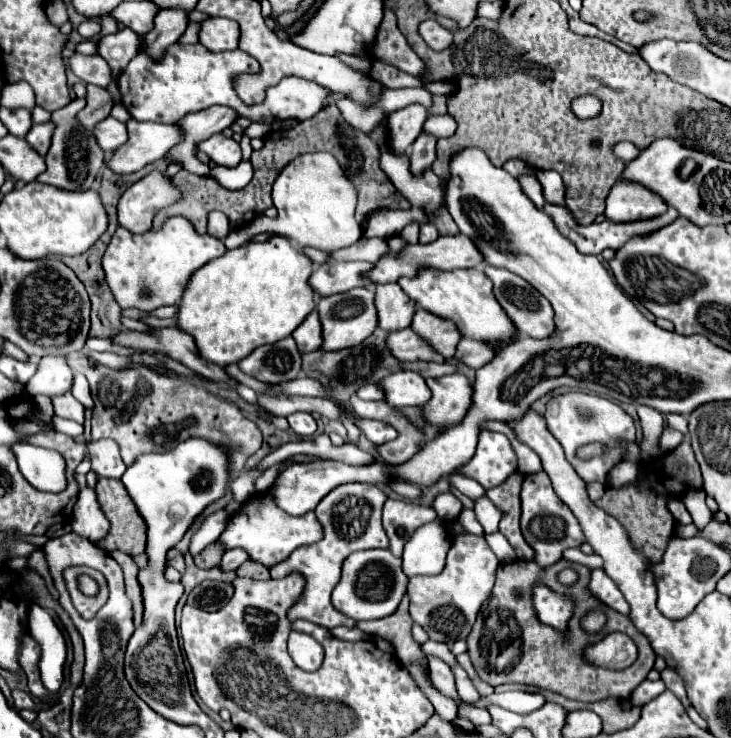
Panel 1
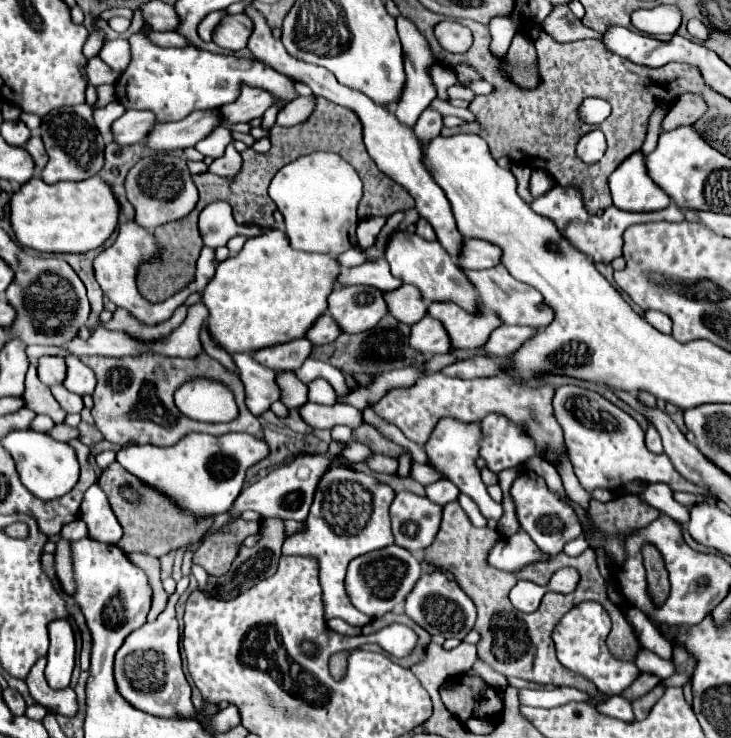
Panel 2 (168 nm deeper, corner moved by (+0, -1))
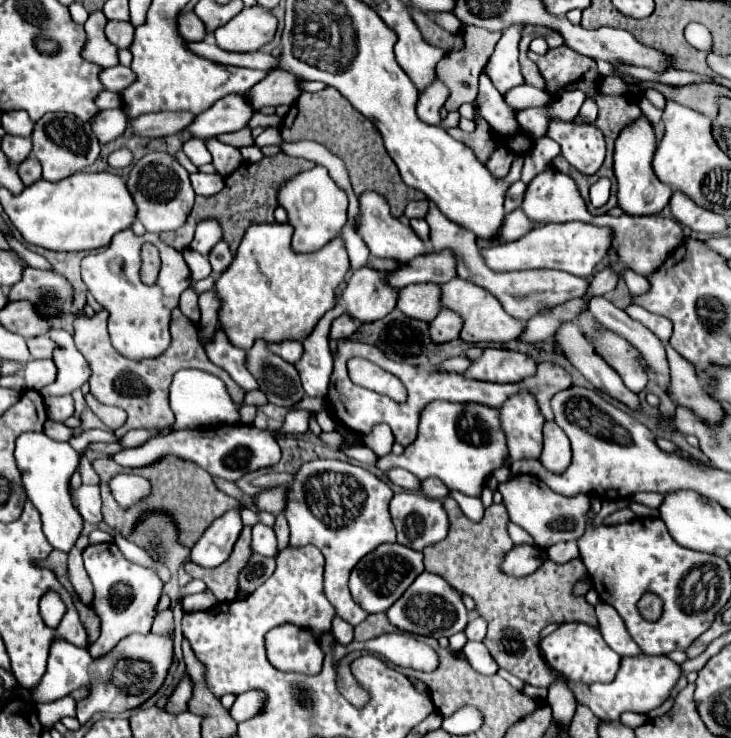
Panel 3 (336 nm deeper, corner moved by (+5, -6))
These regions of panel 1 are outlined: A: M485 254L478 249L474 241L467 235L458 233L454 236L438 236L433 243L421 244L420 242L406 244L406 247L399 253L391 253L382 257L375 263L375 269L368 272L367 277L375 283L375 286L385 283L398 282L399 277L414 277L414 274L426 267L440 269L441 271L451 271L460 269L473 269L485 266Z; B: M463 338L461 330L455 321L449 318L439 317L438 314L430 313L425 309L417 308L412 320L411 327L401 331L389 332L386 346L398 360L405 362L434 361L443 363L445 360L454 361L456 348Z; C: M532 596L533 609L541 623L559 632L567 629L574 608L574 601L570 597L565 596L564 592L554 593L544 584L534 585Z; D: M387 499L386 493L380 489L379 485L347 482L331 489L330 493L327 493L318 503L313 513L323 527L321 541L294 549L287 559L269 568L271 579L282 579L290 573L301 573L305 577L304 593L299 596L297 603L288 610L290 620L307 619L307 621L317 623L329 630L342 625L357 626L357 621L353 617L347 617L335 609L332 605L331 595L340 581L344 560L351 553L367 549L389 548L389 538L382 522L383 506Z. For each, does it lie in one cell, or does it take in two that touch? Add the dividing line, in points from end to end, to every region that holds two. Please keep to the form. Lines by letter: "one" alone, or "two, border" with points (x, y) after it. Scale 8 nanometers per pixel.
A: one
B: two, border (411, 325), (427, 342), (445, 359)
C: one
D: one

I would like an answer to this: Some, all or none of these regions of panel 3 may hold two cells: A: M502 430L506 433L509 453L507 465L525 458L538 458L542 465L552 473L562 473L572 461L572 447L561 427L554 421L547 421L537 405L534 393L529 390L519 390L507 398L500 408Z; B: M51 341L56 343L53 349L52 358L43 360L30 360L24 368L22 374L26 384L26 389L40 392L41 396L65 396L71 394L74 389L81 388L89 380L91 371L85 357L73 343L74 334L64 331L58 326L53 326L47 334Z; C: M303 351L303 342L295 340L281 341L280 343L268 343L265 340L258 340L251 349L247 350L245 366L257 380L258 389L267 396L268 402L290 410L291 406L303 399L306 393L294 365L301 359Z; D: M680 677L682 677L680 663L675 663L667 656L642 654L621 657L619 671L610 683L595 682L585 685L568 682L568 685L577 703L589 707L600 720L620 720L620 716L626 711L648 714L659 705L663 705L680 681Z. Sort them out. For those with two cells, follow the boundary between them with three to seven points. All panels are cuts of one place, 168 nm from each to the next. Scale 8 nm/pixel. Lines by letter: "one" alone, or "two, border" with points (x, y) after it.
A: two, border (545, 419), (541, 428), (543, 443), (538, 458)
B: two, border (52, 358), (56, 367), (55, 378), (40, 391)
C: two, border (268, 343), (267, 346), (274, 353), (293, 364)
D: one

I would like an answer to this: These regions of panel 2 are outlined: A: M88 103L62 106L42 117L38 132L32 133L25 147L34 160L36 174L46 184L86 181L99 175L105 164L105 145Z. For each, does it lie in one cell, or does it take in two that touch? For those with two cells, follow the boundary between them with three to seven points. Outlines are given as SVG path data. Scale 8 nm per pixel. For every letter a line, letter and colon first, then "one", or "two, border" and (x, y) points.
A: two, border (39, 131), (47, 158), (45, 166), (38, 176)

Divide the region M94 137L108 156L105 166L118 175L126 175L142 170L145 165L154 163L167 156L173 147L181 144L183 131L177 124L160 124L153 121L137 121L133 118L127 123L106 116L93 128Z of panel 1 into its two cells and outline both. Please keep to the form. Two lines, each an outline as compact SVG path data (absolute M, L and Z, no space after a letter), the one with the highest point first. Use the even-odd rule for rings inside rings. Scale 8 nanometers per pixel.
M106 116L103 121L97 123L93 132L98 145L101 145L107 156L113 154L118 147L124 145L129 139L127 123L117 121L111 116Z
M131 118L127 122L127 131L128 141L108 155L104 164L118 175L134 173L142 170L145 165L166 157L183 139L183 131L177 124Z

